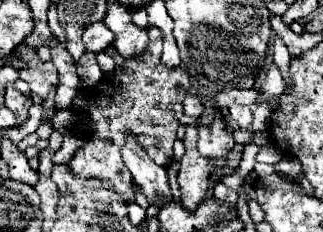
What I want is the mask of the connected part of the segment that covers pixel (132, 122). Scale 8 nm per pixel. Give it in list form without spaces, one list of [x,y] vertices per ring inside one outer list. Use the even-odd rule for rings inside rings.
[[[150,28],[148,32],[150,42],[146,52],[124,58],[120,72],[114,70],[106,74],[106,88],[112,96],[102,94],[98,88],[88,88],[84,82],[80,82],[82,86],[76,90],[76,98],[84,100],[84,106],[80,108],[84,120],[76,120],[74,126],[76,132],[84,136],[84,146],[68,162],[70,170],[80,180],[102,180],[102,184],[120,194],[128,204],[136,200],[136,188],[130,178],[130,170],[120,156],[126,136],[134,136],[156,164],[168,166],[172,162],[176,130],[180,126],[180,118],[184,116],[182,100],[190,88],[190,76],[184,68],[166,68],[160,60],[162,32],[158,32],[158,28]]]

